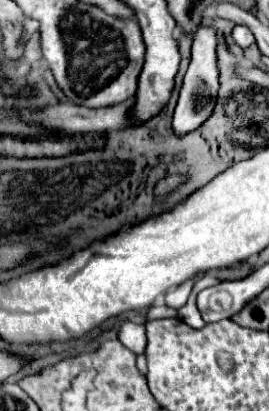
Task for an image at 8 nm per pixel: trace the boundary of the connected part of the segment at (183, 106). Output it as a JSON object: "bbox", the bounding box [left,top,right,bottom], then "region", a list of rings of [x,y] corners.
{"bbox":[174,27,218,135],"region":[[[200,27],[200,31],[196,31],[194,35],[194,43],[192,43],[192,61],[190,67],[186,71],[184,77],[184,85],[180,91],[180,99],[174,111],[174,131],[178,135],[184,135],[188,131],[194,131],[204,119],[208,119],[208,115],[214,109],[214,99],[218,93],[218,67],[216,67],[216,31],[214,29],[206,29]]]}

